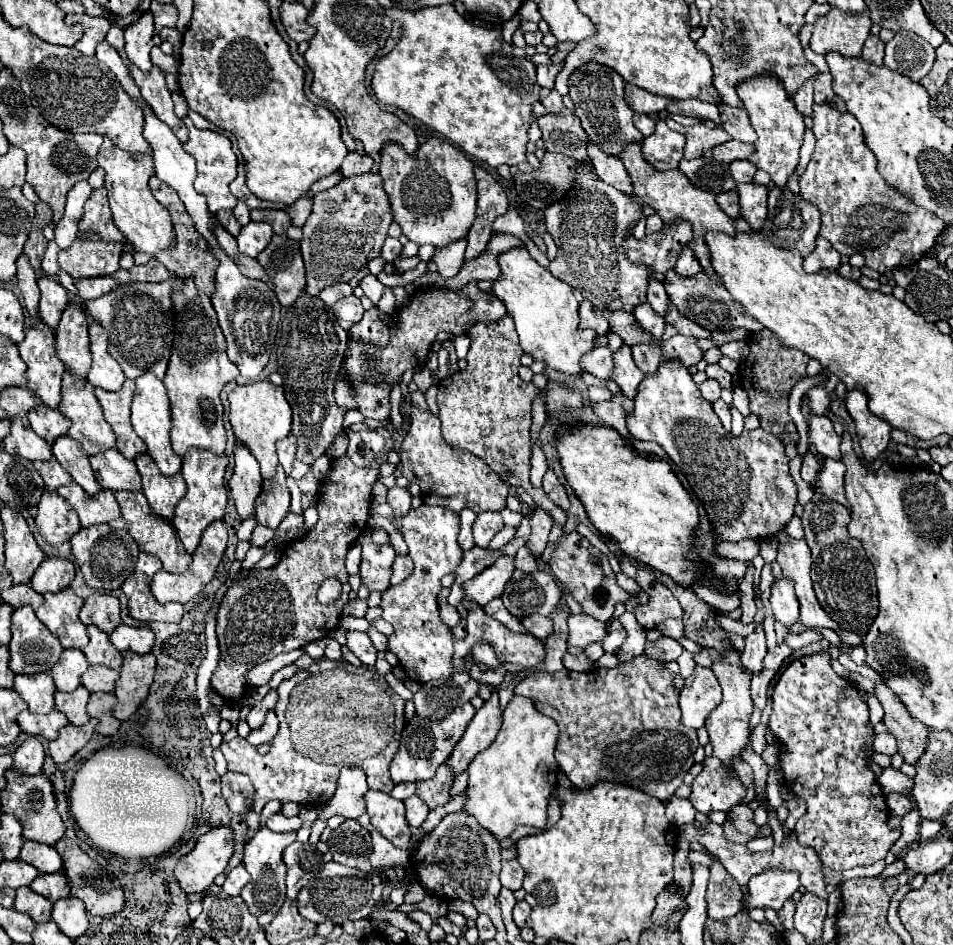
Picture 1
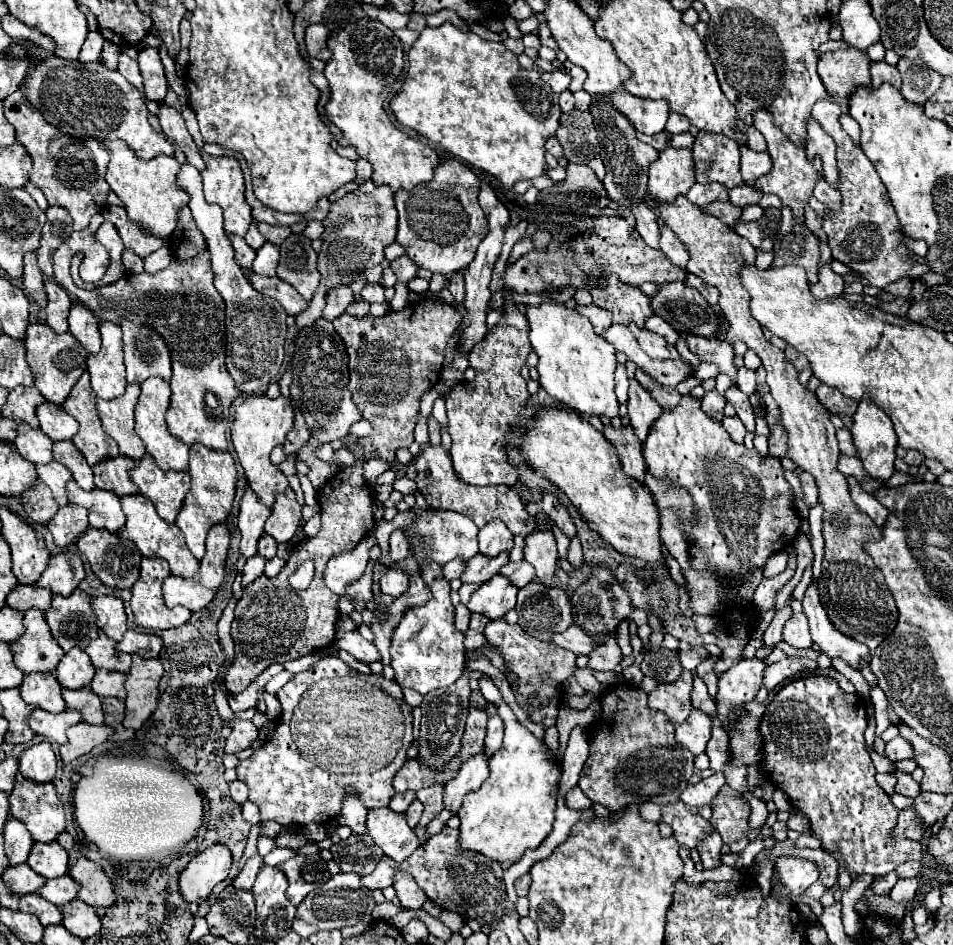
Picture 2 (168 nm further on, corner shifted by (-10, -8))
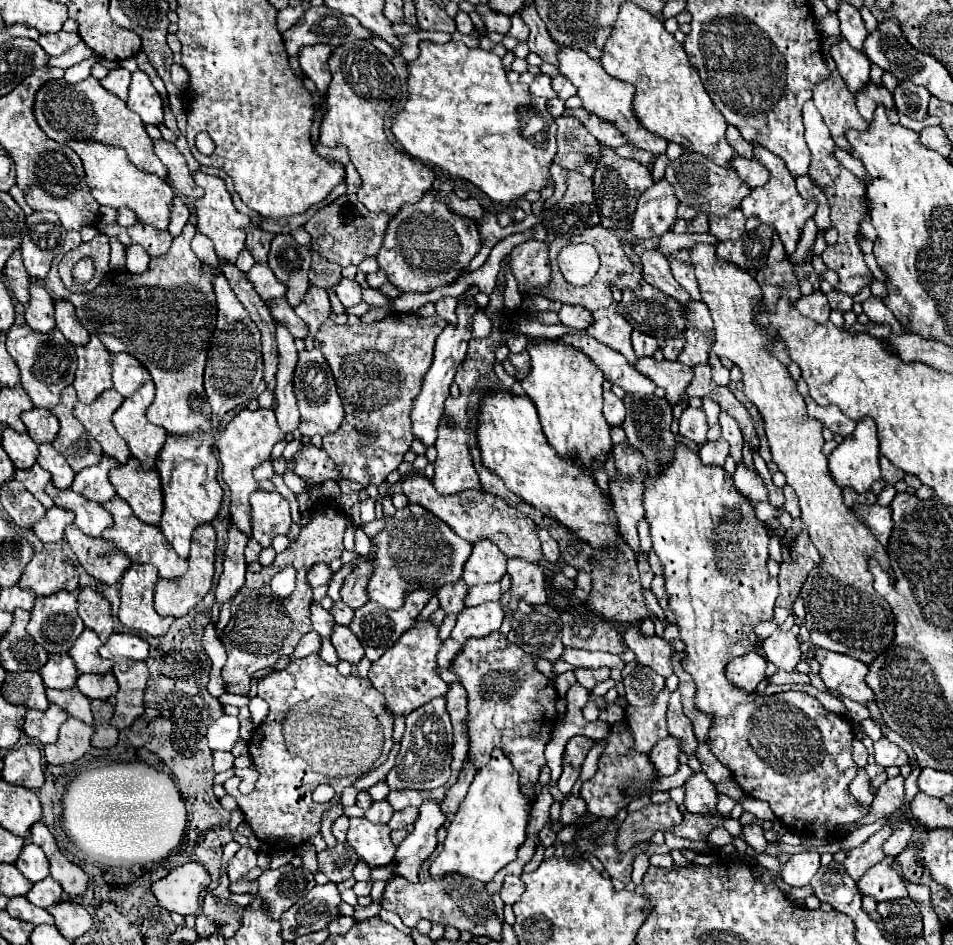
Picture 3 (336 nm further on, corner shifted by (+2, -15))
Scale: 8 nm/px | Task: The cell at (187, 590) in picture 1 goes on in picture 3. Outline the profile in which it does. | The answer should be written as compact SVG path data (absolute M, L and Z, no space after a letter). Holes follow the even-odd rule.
M205 524L205 526L199 526L195 532L193 532L193 538L191 538L191 556L189 556L189 570L185 576L181 578L175 578L175 580L157 580L157 586L155 586L155 612L159 616L185 616L195 604L199 604L205 594L209 592L211 588L211 582L213 582L213 562L215 562L215 546L217 546L217 540L215 540L215 530L211 524Z

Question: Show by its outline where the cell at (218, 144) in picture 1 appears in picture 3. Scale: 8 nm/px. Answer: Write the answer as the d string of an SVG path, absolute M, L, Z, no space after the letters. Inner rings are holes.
M195 172L193 174L195 184L201 186L205 190L203 198L197 198L197 228L201 234L209 236L215 244L215 252L219 258L227 260L227 262L235 262L237 254L245 248L245 228L251 224L249 216L243 216L241 212L235 210L233 202L231 202L231 194L227 192L225 180L219 176L211 176L211 174L203 174L203 172Z

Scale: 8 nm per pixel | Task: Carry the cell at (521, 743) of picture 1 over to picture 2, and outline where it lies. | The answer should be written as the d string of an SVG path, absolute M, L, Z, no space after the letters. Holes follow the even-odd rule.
M481 677L479 690L487 702L499 707L497 713L505 723L505 737L503 747L489 759L489 777L477 791L465 795L461 813L457 813L461 819L459 847L481 853L497 863L517 863L527 849L539 847L551 833L561 771L555 759L547 759L547 745L517 721L489 677Z

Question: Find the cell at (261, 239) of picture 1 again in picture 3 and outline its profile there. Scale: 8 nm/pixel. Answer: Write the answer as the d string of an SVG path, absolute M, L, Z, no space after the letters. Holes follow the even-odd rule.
M255 264L249 272L247 272L247 280L253 284L253 288L257 290L257 294L263 298L263 300L269 300L269 298L279 298L279 296L285 296L285 284L281 284L271 268L267 264Z

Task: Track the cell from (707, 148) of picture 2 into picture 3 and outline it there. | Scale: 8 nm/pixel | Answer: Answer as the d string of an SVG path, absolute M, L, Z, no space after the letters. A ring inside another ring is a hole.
M685 152L677 160L673 160L667 166L665 180L671 182L671 186L675 188L675 196L679 198L681 204L695 206L699 208L699 212L715 216L725 216L731 208L737 208L751 190L745 184L741 184L733 168L721 168L713 164L707 156L701 156L701 152Z

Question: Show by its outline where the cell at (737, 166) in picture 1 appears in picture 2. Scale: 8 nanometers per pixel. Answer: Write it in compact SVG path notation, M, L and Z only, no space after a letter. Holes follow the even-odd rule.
M743 185L743 187L729 191L729 203L735 207L741 207L741 209L745 209L747 205L759 203L759 199L761 199L761 193L757 193L757 189L749 187L749 185Z

